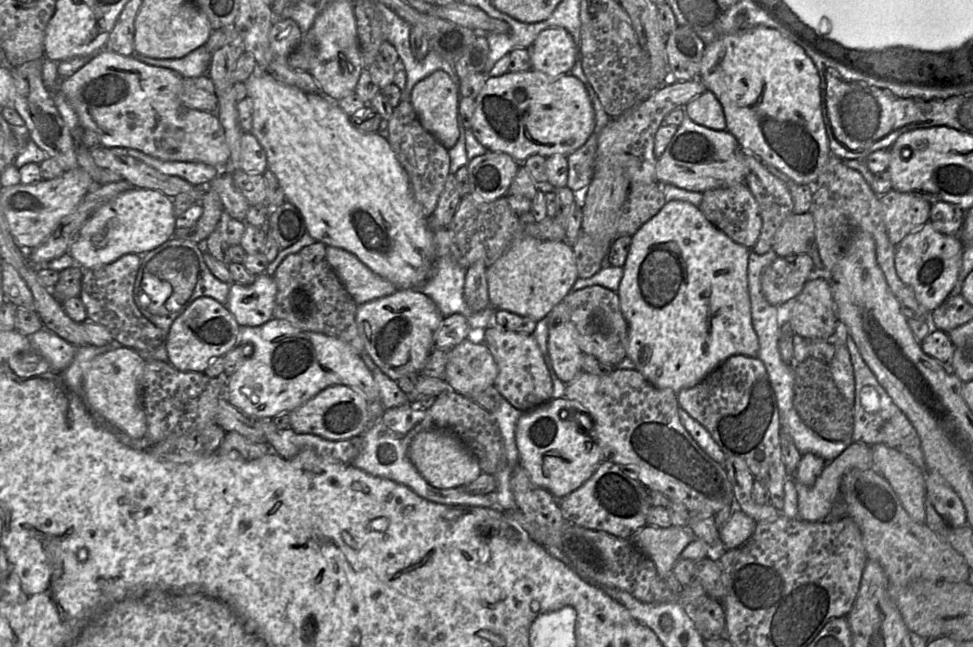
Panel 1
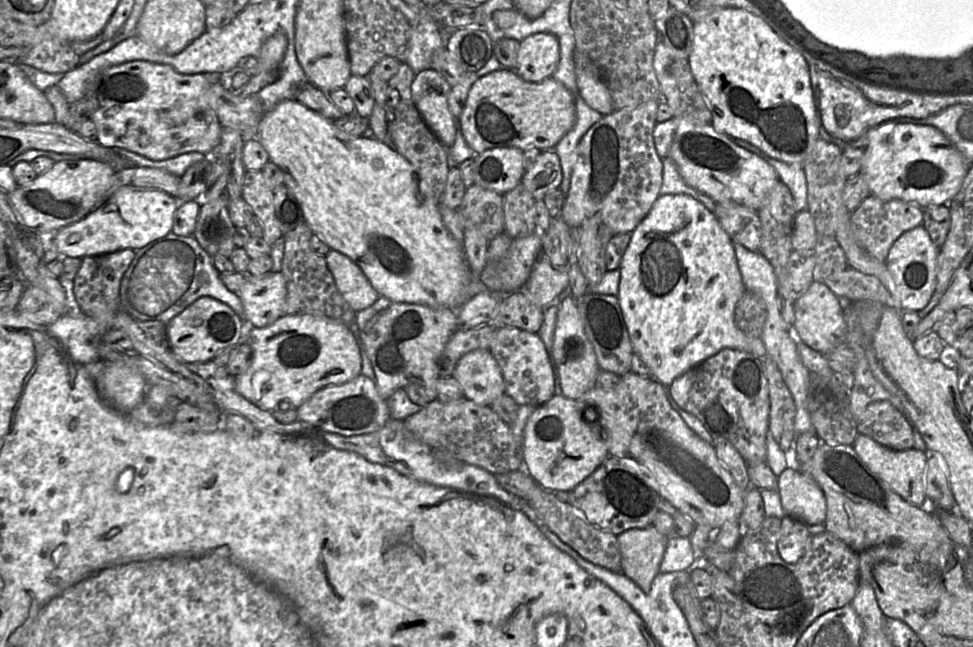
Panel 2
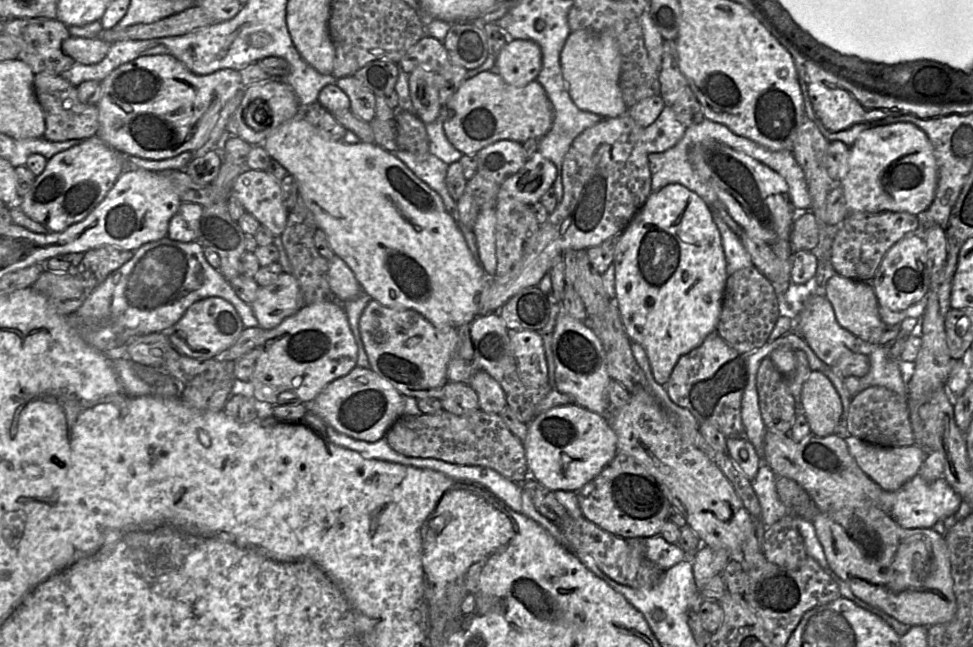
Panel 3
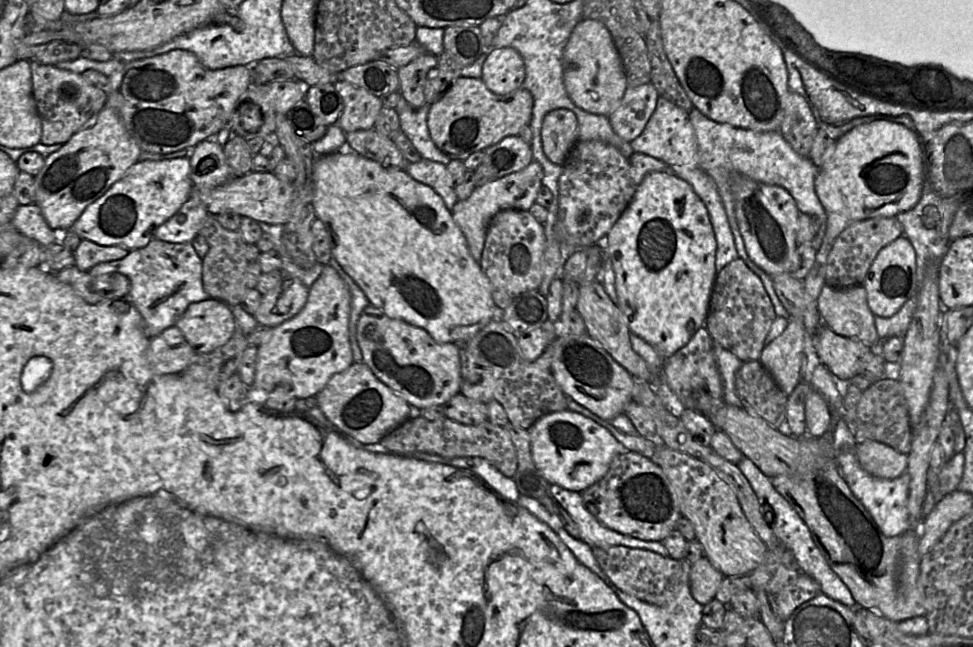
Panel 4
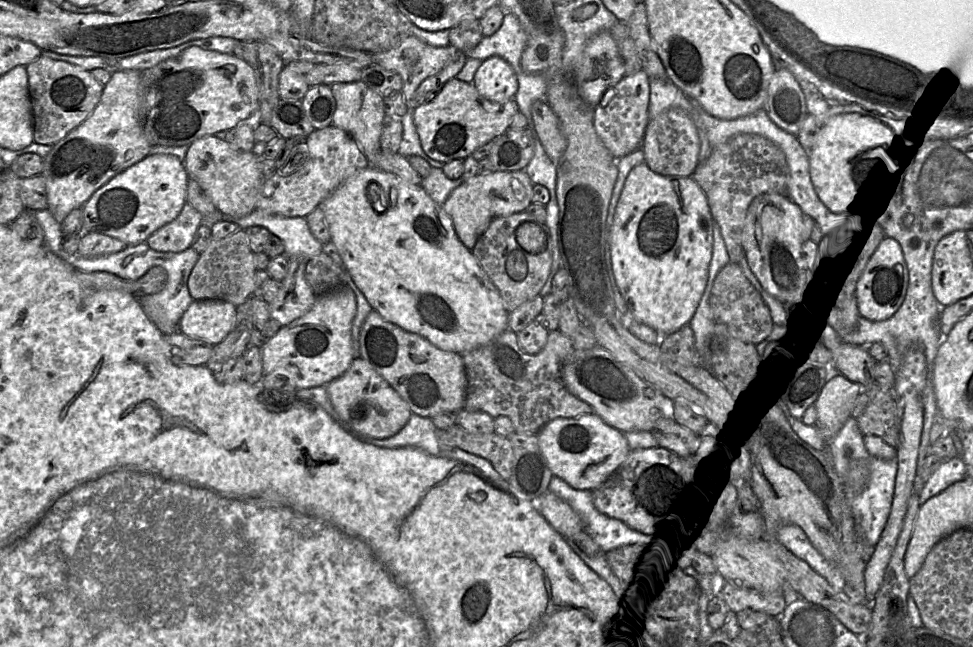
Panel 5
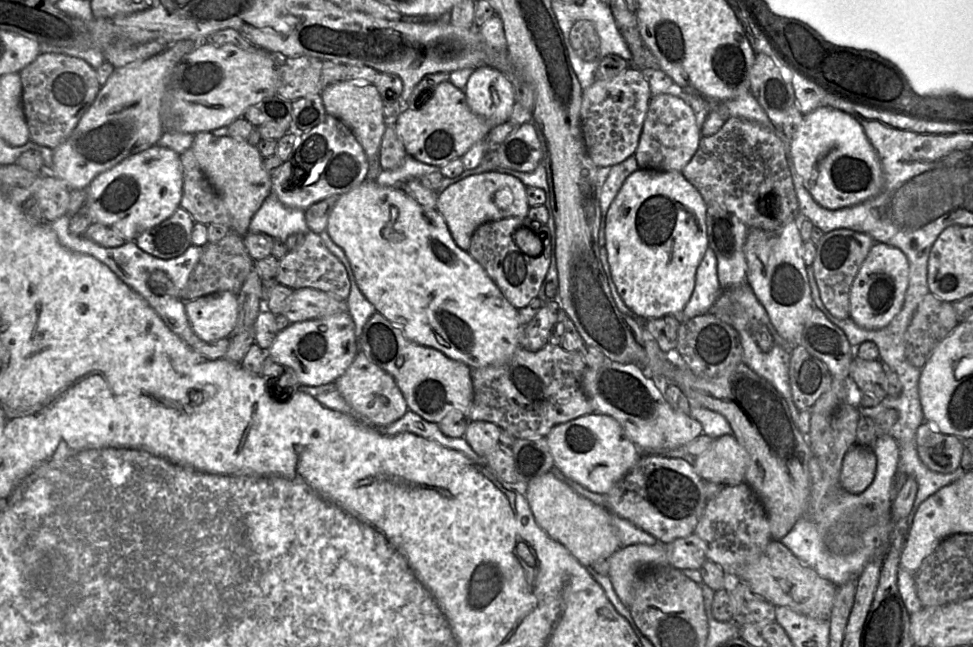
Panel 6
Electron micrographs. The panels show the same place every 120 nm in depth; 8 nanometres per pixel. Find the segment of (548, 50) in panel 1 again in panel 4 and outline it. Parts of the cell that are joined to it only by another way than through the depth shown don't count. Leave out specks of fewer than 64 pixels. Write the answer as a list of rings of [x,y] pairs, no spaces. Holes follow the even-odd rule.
[[[496,48],[489,53],[483,64],[481,79],[493,93],[509,94],[524,83],[524,60],[514,48]]]

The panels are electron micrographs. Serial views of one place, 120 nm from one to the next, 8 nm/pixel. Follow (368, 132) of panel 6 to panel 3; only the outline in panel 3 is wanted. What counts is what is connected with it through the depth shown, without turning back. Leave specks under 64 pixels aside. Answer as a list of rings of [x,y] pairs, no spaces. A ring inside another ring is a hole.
[[[354,76],[338,79],[337,85],[348,95],[350,111],[366,122],[372,121],[375,117],[376,96]]]

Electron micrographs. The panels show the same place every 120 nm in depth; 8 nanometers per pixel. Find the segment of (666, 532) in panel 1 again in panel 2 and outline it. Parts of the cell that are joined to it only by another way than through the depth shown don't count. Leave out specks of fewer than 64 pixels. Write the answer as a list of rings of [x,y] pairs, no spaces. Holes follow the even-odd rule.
[[[650,525],[629,529],[617,536],[621,553],[621,573],[649,592],[656,575],[660,573],[668,537]]]

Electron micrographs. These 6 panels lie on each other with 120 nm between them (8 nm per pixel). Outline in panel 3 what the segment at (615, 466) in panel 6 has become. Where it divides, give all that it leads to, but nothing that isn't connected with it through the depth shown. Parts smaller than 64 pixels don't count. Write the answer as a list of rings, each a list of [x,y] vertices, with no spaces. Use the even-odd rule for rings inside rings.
[[[577,404],[553,407],[537,415],[528,425],[523,442],[529,478],[534,478],[551,491],[577,492],[594,479],[617,455],[618,438],[606,420],[606,415],[596,414]]]

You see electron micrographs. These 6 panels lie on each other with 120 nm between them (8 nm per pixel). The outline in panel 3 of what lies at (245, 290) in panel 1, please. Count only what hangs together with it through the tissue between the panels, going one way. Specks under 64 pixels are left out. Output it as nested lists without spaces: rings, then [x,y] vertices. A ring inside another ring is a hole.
[[[283,272],[273,283],[259,286],[250,306],[259,327],[275,328],[302,307],[302,293],[296,277]]]

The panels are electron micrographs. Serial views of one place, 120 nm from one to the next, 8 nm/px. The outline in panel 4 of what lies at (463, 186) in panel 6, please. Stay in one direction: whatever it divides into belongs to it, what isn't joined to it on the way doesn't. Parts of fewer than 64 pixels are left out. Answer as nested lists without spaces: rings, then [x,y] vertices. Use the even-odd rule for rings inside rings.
[[[533,160],[523,170],[476,187],[467,199],[456,202],[452,209],[453,219],[463,232],[470,253],[478,263],[482,258],[486,235],[492,218],[499,211],[506,209],[529,211],[532,205],[536,203],[538,192],[543,186],[543,176],[542,166]]]

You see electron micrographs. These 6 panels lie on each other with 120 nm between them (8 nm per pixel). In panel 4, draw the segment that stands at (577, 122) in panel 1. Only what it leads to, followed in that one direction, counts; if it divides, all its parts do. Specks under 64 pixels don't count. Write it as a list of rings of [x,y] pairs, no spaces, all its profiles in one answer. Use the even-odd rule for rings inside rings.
[[[459,77],[457,78],[443,95],[443,97],[435,102],[434,104],[430,105],[430,110],[427,117],[427,126],[431,136],[432,141],[435,145],[440,149],[443,153],[445,153],[451,160],[461,160],[464,161],[467,159],[471,154],[485,150],[486,148],[499,143],[503,138],[508,136],[518,136],[520,130],[524,126],[528,126],[531,118],[532,118],[532,110],[534,105],[534,99],[531,92],[523,87],[505,95],[497,95],[490,91],[488,87],[485,85],[481,78],[467,78],[467,77]]]

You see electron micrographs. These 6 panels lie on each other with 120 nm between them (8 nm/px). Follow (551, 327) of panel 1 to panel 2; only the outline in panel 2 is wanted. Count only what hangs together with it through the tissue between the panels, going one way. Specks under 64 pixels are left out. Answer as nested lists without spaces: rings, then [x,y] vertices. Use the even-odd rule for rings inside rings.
[[[572,296],[565,298],[558,305],[552,356],[558,370],[564,397],[577,400],[596,386],[596,376],[600,368],[593,346],[585,334],[584,325],[576,307],[576,299]]]

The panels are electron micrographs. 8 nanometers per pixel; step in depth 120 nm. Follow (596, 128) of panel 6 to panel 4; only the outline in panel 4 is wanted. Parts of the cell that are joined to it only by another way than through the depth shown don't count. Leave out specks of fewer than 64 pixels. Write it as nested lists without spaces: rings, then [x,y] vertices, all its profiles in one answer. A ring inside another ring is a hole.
[[[651,83],[627,87],[620,106],[608,116],[613,131],[625,142],[636,139],[653,114],[658,97]]]

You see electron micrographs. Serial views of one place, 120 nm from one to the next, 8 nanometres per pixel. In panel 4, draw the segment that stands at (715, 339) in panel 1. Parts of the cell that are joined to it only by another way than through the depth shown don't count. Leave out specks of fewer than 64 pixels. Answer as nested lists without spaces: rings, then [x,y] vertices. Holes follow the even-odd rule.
[[[651,172],[637,186],[629,206],[607,234],[605,238],[605,251],[607,257],[612,260],[615,272],[618,307],[627,317],[630,331],[649,343],[656,350],[662,361],[666,360],[684,347],[692,336],[705,325],[711,292],[716,277],[715,261],[717,251],[714,230],[705,204],[695,193],[691,185],[673,172]]]

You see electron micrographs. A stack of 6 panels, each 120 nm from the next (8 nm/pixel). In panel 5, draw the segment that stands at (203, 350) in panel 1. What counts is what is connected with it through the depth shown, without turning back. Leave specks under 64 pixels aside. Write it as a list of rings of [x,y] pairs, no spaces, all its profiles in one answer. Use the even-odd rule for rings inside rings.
[[[211,299],[194,300],[182,315],[178,329],[184,335],[215,346],[233,329],[236,306]]]

